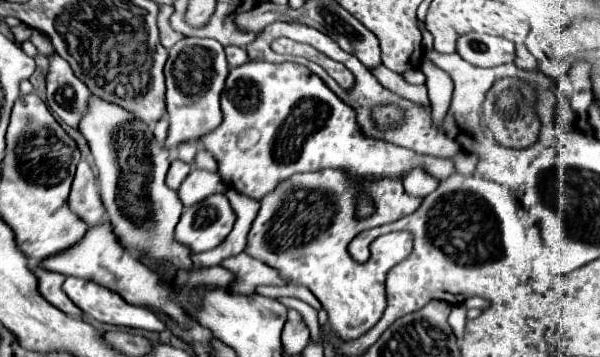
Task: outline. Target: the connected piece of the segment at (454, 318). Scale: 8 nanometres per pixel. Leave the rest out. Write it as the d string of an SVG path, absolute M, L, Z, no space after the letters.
M463 303L453 305L453 311L449 315L449 325L453 327L453 331L455 331L455 335L457 335L459 341L461 341L463 331L465 331L465 319L467 319L467 307Z

